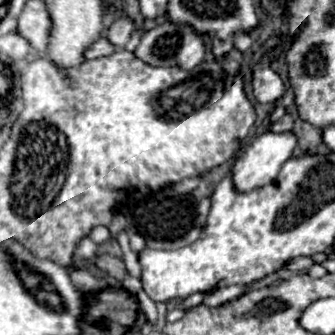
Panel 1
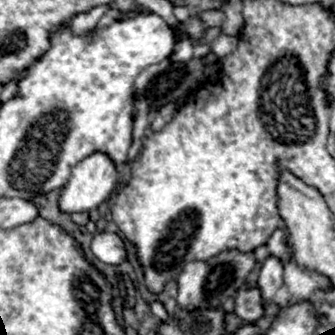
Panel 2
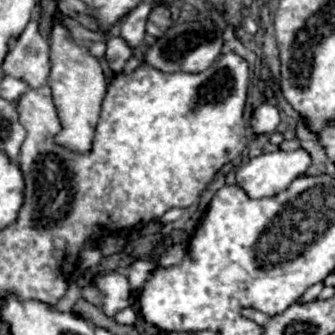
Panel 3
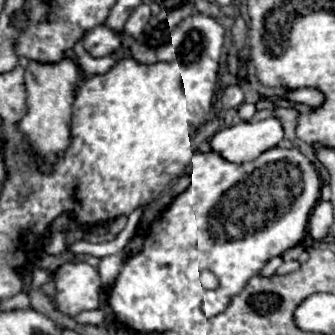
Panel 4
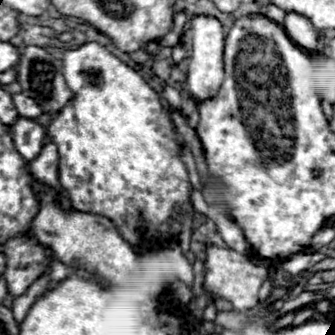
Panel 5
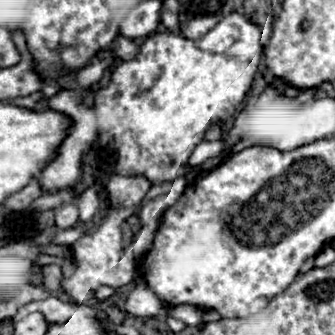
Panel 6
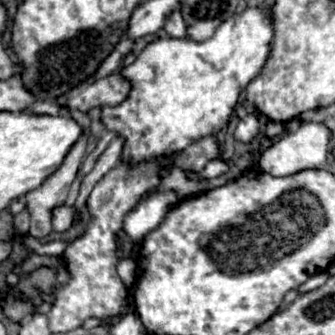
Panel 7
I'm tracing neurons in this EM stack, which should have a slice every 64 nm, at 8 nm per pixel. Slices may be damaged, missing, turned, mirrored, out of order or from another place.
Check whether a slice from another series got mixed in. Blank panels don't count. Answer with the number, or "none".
none

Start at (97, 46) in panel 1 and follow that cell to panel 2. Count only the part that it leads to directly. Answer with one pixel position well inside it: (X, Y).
(277, 243)

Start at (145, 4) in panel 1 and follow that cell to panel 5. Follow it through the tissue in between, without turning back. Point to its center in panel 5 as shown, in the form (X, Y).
(28, 108)

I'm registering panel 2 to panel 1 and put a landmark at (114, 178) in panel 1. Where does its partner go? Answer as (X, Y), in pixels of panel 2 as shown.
(219, 98)

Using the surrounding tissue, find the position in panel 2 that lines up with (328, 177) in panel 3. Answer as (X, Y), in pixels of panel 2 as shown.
(30, 197)

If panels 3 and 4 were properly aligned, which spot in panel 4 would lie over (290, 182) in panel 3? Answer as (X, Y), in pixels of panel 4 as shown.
(256, 154)

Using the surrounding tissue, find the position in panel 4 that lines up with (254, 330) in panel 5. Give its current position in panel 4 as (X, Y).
(34, 330)

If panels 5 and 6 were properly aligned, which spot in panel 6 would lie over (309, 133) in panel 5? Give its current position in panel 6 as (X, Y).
(282, 253)

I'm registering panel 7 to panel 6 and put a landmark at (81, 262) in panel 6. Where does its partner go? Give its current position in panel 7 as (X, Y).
(79, 271)

